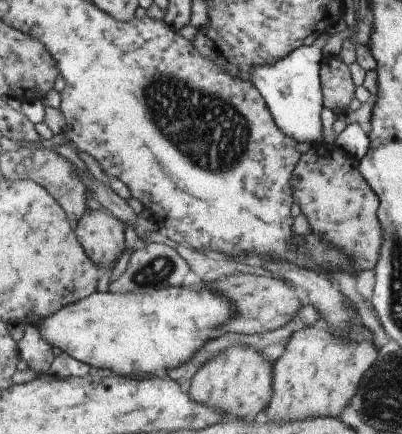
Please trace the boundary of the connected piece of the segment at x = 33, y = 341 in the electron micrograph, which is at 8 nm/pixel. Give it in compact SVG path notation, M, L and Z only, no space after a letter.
M27 324L24 328L24 335L19 341L19 350L21 350L23 360L27 360L31 368L37 366L35 368L37 373L50 373L51 365L55 360L52 345L41 336L36 325Z

